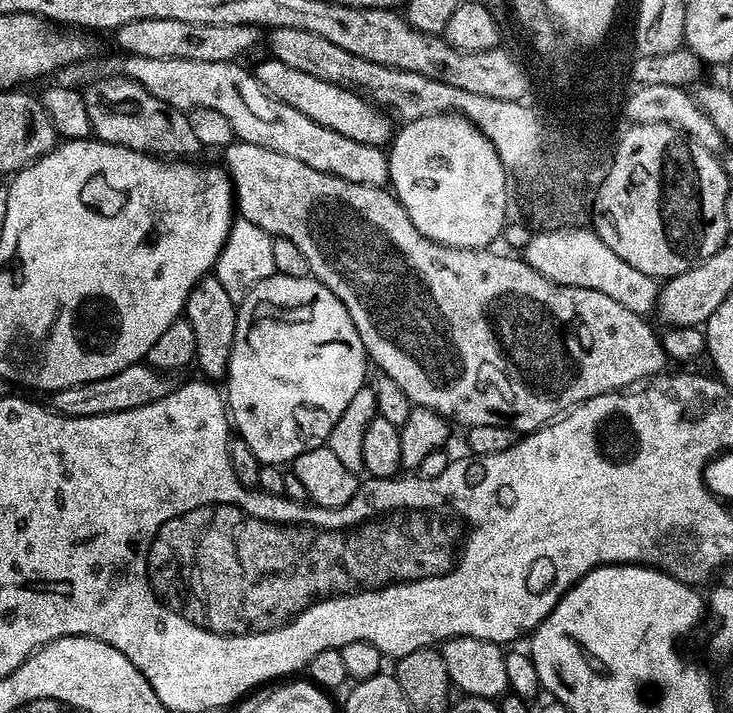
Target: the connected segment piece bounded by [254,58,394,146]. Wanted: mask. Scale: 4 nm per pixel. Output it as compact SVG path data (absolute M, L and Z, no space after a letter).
M264 58L264 61L254 68L254 75L257 82L273 98L292 106L318 125L337 131L345 138L384 146L394 135L394 127L392 128L391 124L393 121L389 113L349 88L339 88L337 84L322 82L322 78L314 78L314 74L302 74L302 70L294 70L294 66L286 66L286 62L271 58Z

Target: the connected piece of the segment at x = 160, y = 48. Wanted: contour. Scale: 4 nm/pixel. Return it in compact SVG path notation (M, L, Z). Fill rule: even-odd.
M146 18L126 22L115 29L116 44L124 54L142 58L190 59L194 62L239 61L247 48L252 48L262 36L261 29L250 26L206 26L194 22L174 22L174 18Z

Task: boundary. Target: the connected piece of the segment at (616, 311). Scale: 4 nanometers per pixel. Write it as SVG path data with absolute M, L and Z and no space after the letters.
M237 139L235 142L228 145L223 149L222 156L224 156L223 163L226 165L228 177L232 179L232 190L234 193L234 204L238 209L239 215L248 219L256 226L260 226L262 230L266 231L273 238L281 236L288 238L290 242L294 242L294 246L298 246L298 250L302 250L302 255L306 258L308 263L309 273L315 279L320 280L332 293L338 298L338 302L342 302L342 306L346 306L346 310L350 314L350 318L354 322L354 326L358 330L358 338L362 338L362 346L371 363L376 364L383 375L394 378L394 382L398 382L398 387L405 392L406 398L410 398L410 402L417 408L429 408L434 410L438 415L457 420L458 423L464 424L463 426L502 426L507 424L509 428L515 430L520 434L527 434L536 431L538 428L543 428L544 425L552 423L554 420L559 420L566 412L572 411L577 404L586 402L595 396L601 396L607 392L619 392L621 390L631 389L633 386L639 385L641 382L647 381L649 378L655 378L665 371L664 367L669 367L670 361L667 354L662 350L660 345L659 335L647 324L645 317L639 312L631 312L626 310L626 306L622 306L622 302L614 302L614 298L606 298L606 294L598 294L598 290L586 290L585 288L575 288L574 286L566 286L554 282L550 278L546 278L542 274L538 274L538 270L534 270L522 258L516 260L512 256L499 256L498 253L492 252L496 250L477 250L474 248L447 248L438 242L434 242L430 238L426 238L422 233L416 229L414 222L410 222L410 218L406 214L406 210L396 199L395 195L387 187L375 188L372 185L356 185L354 182L344 181L342 178L331 176L330 174L322 173L320 170L314 170L311 166L306 166L303 162L298 162L295 158L290 158L289 155L278 154L275 150L268 150L263 146L256 146L251 142L246 142Z

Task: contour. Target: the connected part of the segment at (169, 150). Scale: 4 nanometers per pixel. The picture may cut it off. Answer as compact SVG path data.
M121 74L93 81L84 92L86 110L93 135L106 144L121 145L161 158L188 160L197 156L203 145L195 137L185 111L156 98L138 82Z

